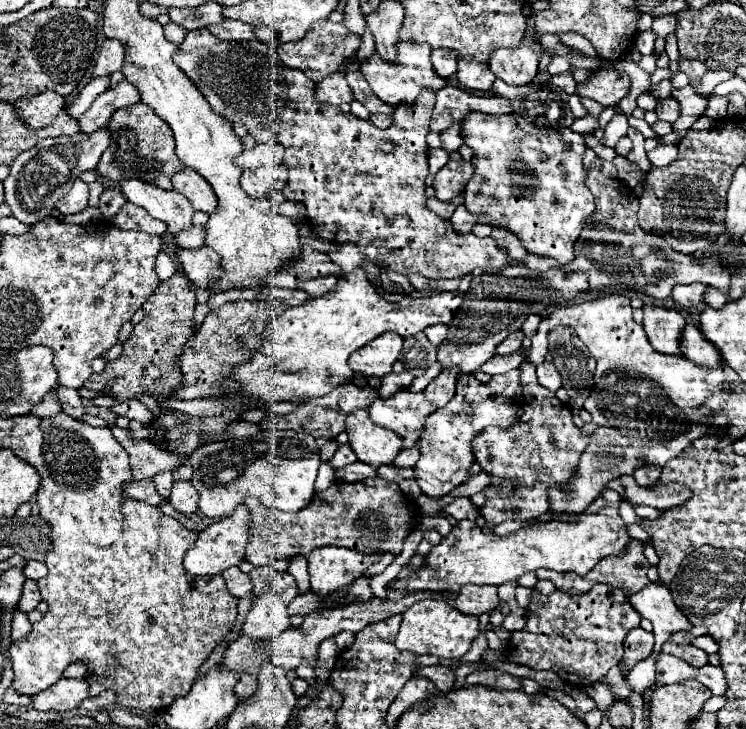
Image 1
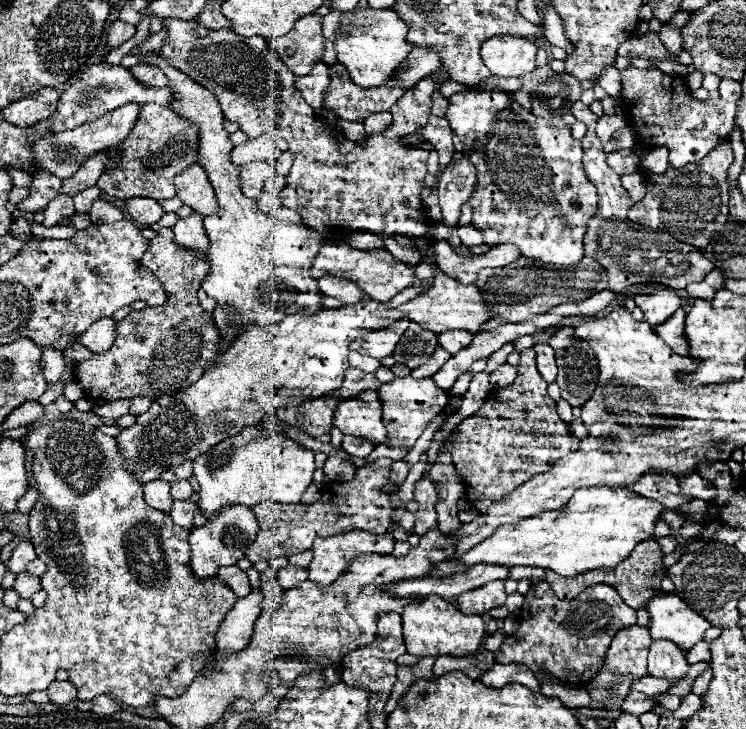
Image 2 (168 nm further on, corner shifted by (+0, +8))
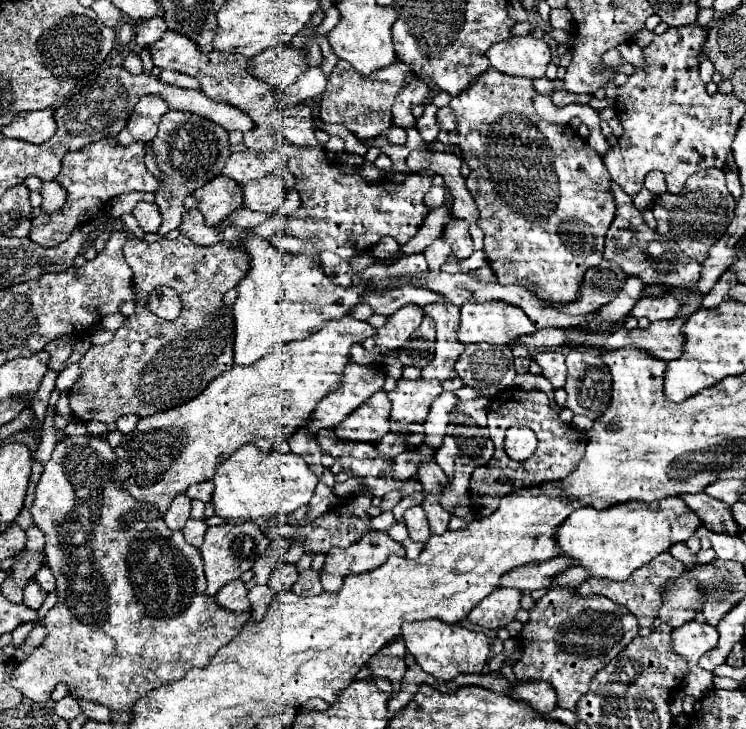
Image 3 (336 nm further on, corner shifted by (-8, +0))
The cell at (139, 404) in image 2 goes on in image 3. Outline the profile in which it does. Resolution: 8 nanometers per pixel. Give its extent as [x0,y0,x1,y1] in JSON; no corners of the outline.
[116,415,138,433]

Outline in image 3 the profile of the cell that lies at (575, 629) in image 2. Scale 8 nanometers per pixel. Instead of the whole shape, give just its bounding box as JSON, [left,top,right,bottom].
[514,587,638,711]

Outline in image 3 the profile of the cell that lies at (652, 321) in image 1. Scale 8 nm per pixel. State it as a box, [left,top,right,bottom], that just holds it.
[630,295,680,321]

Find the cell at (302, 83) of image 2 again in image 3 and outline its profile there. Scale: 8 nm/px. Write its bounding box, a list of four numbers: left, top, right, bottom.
[280,67,328,107]

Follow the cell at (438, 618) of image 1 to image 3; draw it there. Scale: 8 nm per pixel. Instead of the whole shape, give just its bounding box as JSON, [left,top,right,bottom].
[402,619,490,681]

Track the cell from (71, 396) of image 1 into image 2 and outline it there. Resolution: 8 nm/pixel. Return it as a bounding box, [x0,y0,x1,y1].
[42,347,66,385]

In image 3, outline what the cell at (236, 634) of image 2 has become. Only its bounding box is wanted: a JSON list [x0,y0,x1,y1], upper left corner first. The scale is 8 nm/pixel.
[248,585,274,619]

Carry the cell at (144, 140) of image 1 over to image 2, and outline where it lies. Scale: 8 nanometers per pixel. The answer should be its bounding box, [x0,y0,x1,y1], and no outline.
[98,103,198,199]

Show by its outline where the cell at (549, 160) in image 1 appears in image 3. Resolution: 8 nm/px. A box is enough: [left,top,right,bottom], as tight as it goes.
[436,67,616,305]

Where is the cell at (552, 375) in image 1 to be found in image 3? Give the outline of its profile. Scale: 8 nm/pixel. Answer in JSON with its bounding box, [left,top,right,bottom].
[534,351,566,389]

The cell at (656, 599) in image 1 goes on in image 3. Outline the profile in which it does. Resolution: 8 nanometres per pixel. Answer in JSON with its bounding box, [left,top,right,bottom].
[672,621,718,667]

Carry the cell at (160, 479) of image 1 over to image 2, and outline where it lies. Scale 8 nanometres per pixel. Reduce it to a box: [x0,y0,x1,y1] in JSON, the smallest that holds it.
[172,481,192,499]

